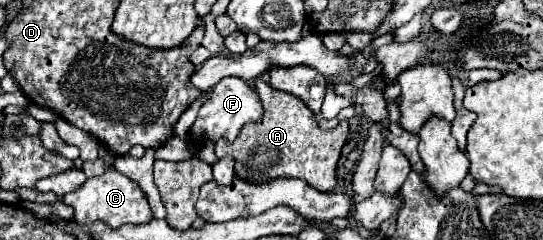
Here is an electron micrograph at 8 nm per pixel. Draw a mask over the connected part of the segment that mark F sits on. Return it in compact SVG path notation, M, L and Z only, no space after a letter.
M228 76L228 78L222 78L222 82L218 82L214 86L210 100L202 104L198 118L194 120L194 124L190 128L190 136L192 136L194 144L218 142L220 138L234 142L240 128L246 122L256 122L260 118L262 118L262 102L258 98L258 92L250 84L246 84L242 78Z

